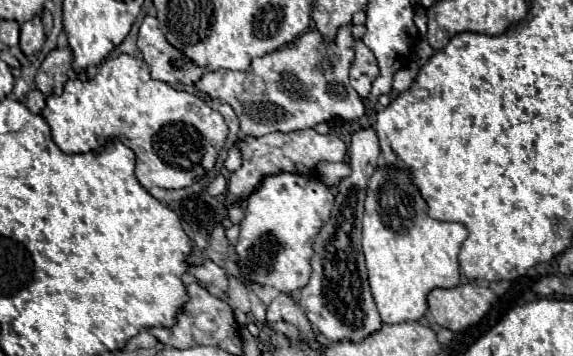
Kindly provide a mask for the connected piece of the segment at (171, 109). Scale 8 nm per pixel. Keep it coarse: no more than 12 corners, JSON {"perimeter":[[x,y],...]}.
{"perimeter":[[107,59],[41,113],[63,153],[119,139],[149,191],[213,169],[227,125],[201,97]]}

